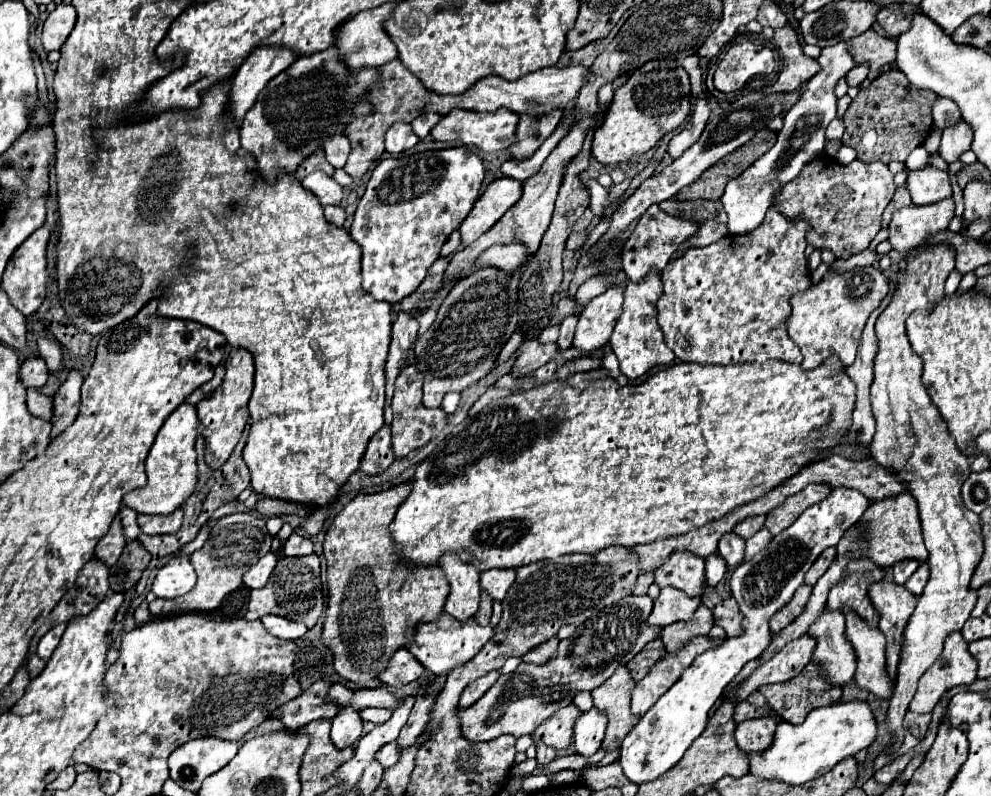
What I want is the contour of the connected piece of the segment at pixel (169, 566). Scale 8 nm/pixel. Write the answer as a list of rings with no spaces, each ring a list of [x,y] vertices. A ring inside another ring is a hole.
[[[189,556],[171,558],[155,576],[151,590],[157,598],[179,598],[195,586],[195,570]]]

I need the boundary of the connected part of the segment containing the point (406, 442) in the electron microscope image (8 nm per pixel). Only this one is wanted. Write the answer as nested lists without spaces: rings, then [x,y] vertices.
[[[415,366],[405,368],[397,382],[395,382],[395,394],[393,394],[393,422],[391,422],[391,430],[393,430],[393,450],[397,458],[405,458],[411,450],[421,448],[423,444],[427,444],[431,438],[435,438],[443,426],[447,424],[447,414],[441,408],[431,408],[427,410],[421,402],[421,374]]]

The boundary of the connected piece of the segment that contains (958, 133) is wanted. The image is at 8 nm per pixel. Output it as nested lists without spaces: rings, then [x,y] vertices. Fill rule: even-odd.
[[[961,118],[959,124],[949,126],[943,130],[943,138],[941,138],[941,148],[939,154],[941,158],[951,164],[955,160],[959,160],[959,156],[971,148],[971,140],[973,140],[973,130],[971,126]]]

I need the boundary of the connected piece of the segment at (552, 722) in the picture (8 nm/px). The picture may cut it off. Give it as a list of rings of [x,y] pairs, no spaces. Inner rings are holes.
[[[575,704],[565,706],[563,710],[559,710],[559,714],[555,714],[553,718],[549,718],[547,722],[539,724],[533,732],[531,738],[533,742],[543,742],[555,750],[565,750],[571,744],[573,738],[573,724],[575,718],[579,716],[579,708]]]

